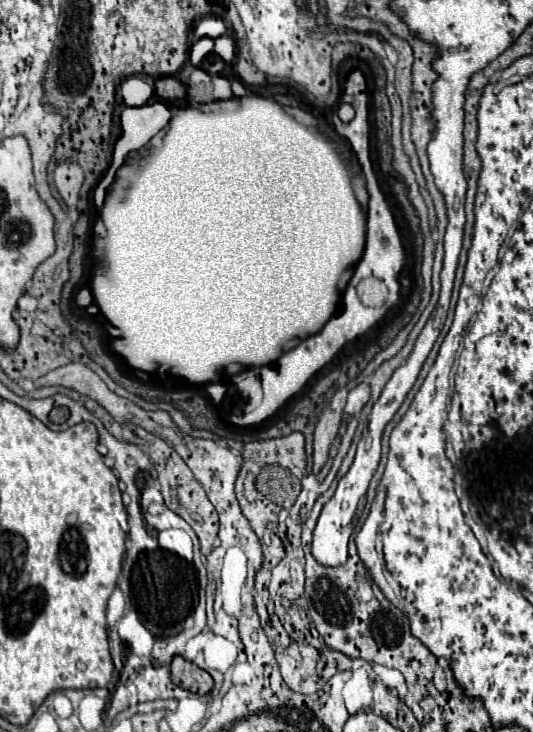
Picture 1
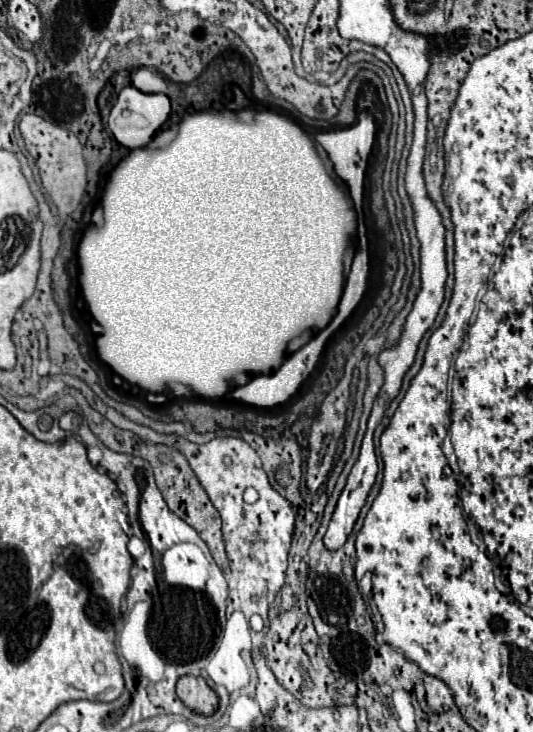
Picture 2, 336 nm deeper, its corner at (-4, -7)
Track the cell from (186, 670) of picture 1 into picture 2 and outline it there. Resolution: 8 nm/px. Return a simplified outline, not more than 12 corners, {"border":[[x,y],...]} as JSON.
{"border":[[182,676],[178,698],[196,714],[218,708],[216,692],[204,678]]}

